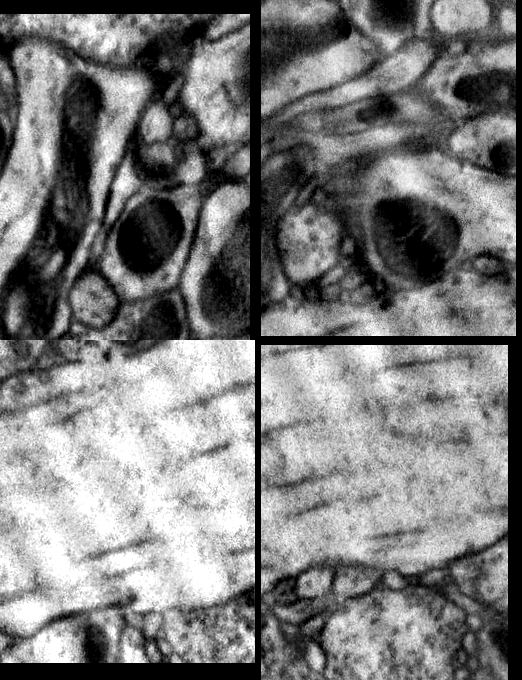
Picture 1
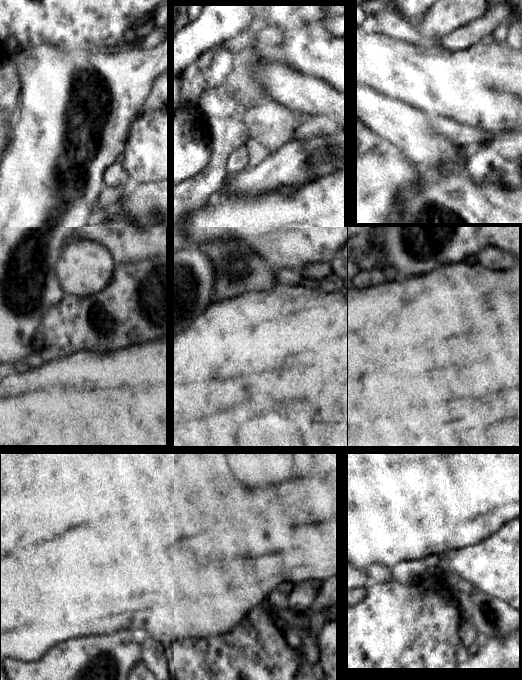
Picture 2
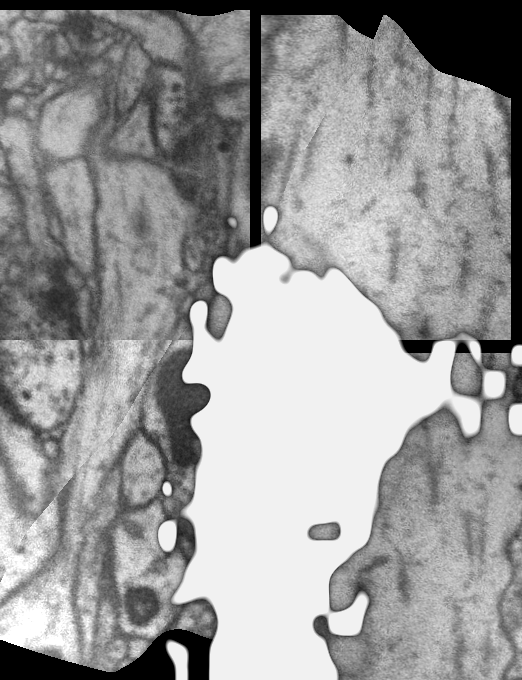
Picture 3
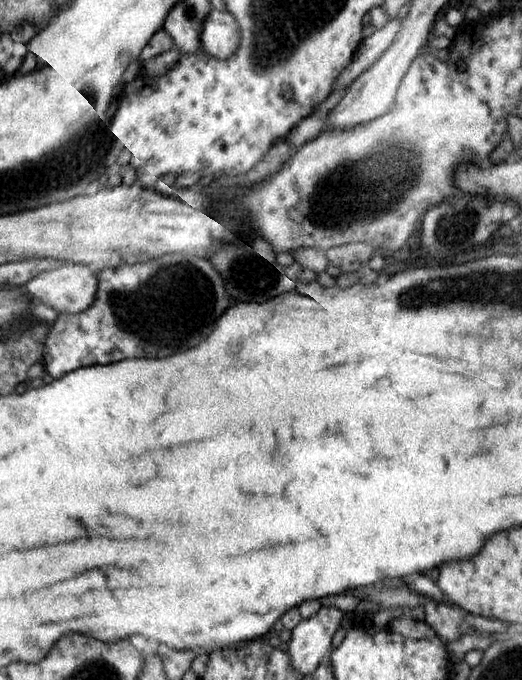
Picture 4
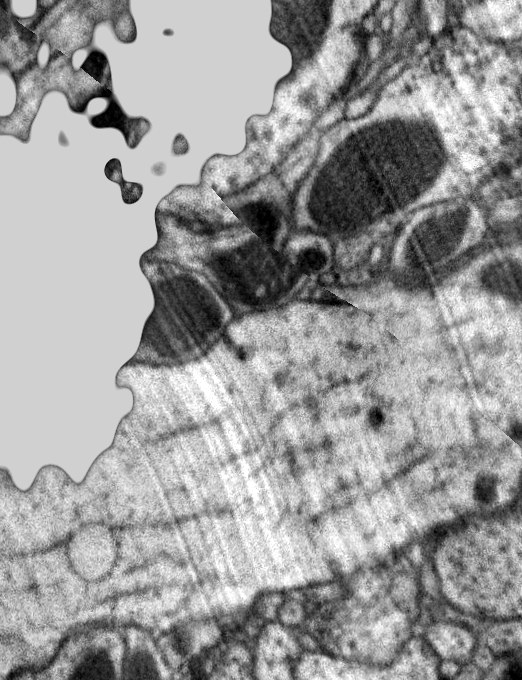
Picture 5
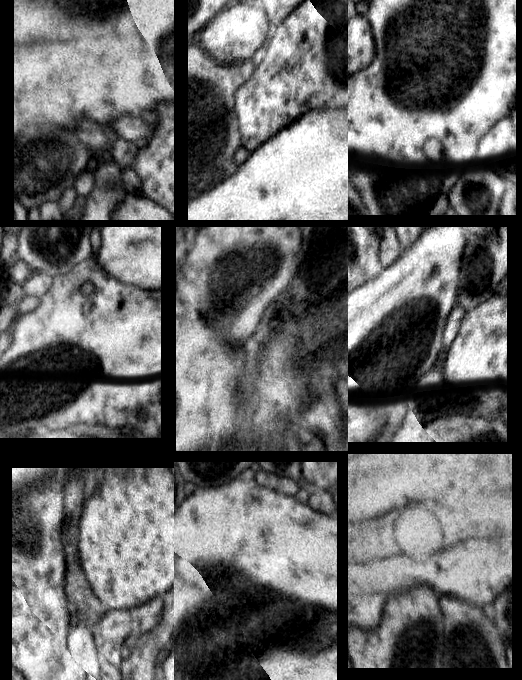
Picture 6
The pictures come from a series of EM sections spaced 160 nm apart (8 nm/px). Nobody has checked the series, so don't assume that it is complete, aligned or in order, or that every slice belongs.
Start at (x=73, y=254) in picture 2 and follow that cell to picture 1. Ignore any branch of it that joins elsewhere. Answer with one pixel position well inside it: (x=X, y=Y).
(x=95, y=301)

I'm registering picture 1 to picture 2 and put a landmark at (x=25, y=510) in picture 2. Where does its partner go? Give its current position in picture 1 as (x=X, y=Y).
(x=18, y=492)

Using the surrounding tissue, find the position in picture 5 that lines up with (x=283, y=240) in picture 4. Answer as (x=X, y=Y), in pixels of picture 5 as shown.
(x=287, y=246)

